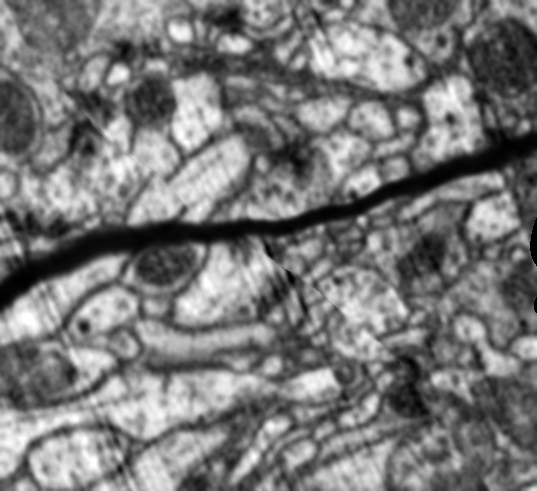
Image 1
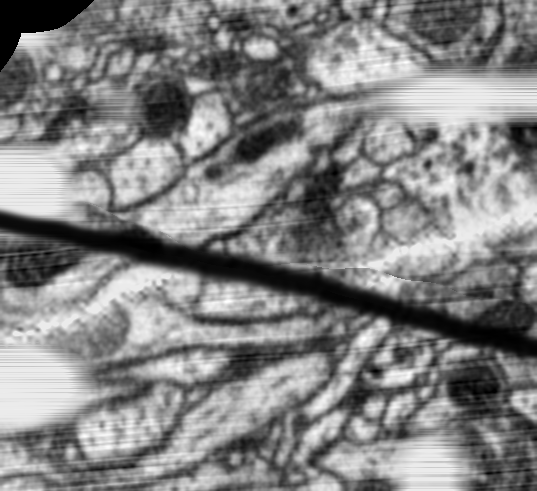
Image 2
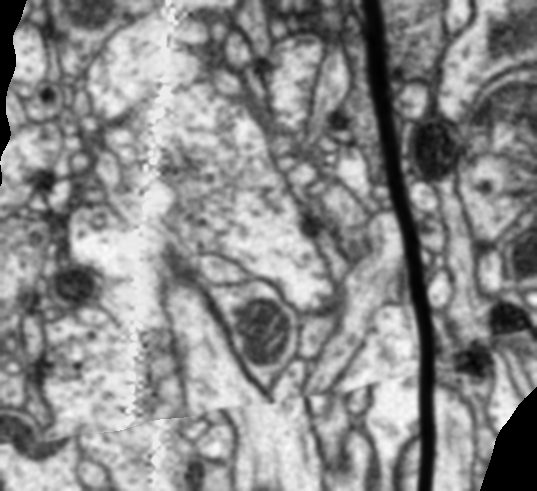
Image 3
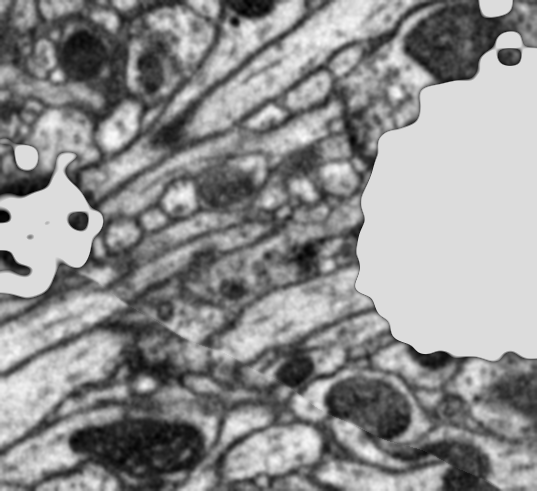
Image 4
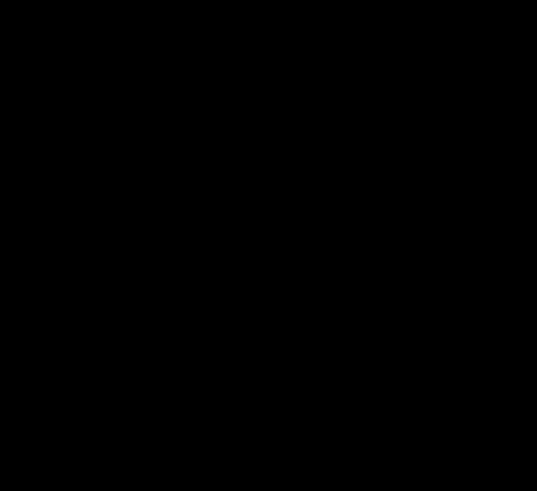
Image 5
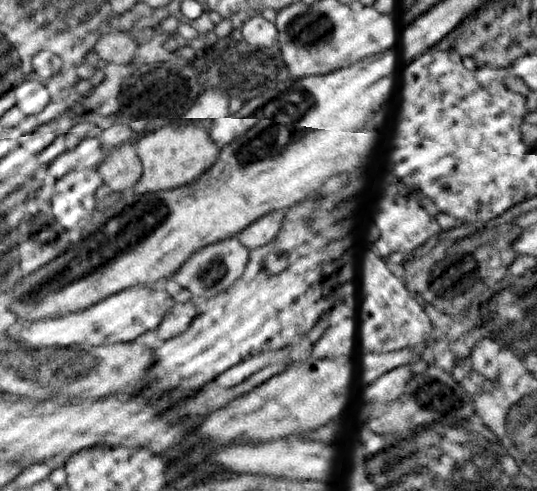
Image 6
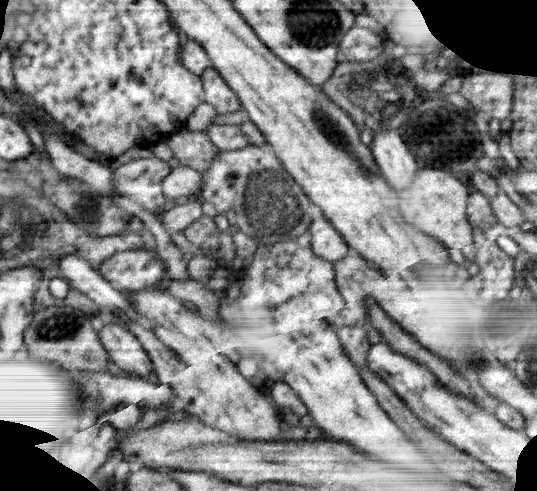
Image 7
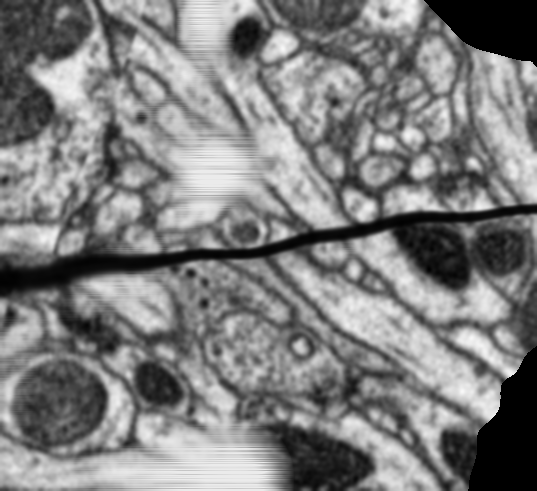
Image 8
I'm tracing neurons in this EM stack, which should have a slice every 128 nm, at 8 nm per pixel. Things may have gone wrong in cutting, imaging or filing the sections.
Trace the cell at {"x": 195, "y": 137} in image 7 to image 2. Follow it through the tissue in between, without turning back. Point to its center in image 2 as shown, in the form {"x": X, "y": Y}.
{"x": 403, "y": 219}

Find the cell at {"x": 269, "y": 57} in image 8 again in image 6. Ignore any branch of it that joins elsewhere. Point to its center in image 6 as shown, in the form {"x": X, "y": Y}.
{"x": 259, "y": 33}

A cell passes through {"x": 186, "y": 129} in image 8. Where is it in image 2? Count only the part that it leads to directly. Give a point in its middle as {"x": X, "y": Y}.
{"x": 388, "y": 139}

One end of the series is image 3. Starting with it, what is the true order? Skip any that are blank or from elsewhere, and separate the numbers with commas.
3, 1, 2, 6, 7, 4, 8

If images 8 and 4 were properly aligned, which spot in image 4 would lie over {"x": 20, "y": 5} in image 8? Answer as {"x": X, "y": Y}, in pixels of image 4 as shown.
{"x": 478, "y": 32}

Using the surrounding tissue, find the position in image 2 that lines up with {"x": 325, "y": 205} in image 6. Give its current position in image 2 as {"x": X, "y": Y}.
{"x": 261, "y": 242}

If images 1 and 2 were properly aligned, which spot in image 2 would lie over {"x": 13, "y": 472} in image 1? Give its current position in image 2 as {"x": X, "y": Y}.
{"x": 62, "y": 429}

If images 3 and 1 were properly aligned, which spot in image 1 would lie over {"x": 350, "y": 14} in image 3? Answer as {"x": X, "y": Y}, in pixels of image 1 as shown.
{"x": 469, "y": 196}

